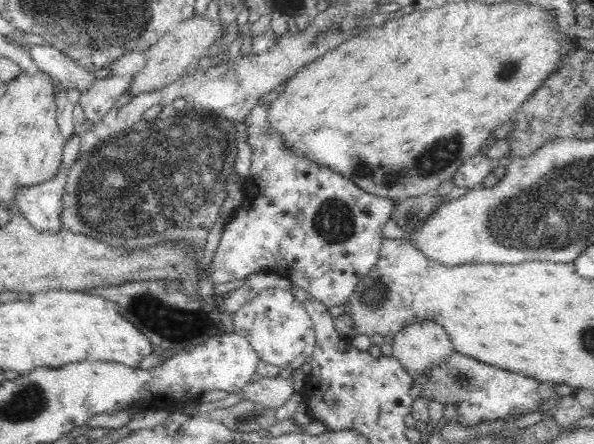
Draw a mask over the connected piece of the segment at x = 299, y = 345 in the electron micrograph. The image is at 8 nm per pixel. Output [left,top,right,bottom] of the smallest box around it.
[233,288,317,371]

